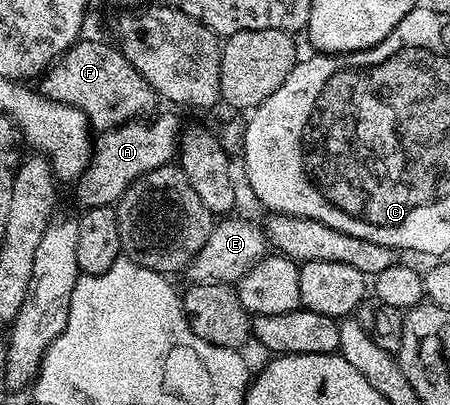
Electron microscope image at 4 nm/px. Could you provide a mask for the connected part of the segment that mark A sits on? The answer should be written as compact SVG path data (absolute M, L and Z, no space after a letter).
M170 112L156 117L155 120L150 119L121 124L118 128L103 131L99 135L102 137L98 136L93 141L90 164L73 185L74 200L79 204L79 209L109 208L117 205L132 182L175 159L184 124Z

